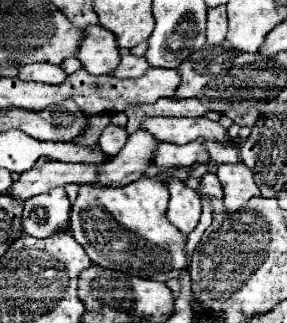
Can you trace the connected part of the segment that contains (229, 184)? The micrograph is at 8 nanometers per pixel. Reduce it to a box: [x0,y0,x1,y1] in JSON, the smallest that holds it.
[217,162,261,212]

